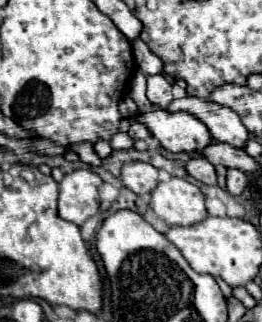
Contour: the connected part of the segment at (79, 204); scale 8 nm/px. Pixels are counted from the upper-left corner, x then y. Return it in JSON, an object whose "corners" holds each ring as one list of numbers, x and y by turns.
{"corners":[[76,169,60,181,58,215,66,221,82,225,100,207,98,187,102,179,92,169]]}

